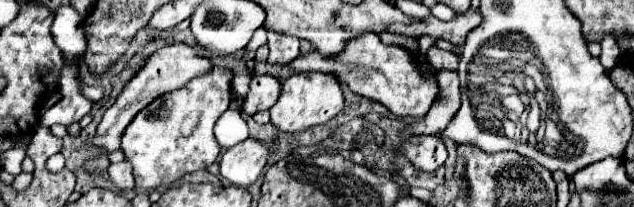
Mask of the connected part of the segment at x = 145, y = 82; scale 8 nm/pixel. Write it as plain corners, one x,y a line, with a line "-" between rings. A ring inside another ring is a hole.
167,44
163,46
161,50
157,50
149,60
147,64
137,72
137,76
123,88
123,92
119,94
119,98
115,100
115,104
105,112
101,124
97,126
97,132
91,140
91,144
95,148
101,148
101,150
107,150
107,152
113,152
113,150
119,150
121,148
121,136
125,132
125,128
131,124
131,120
145,108
149,106
155,98
167,94
167,92
173,92
177,88
181,88
185,82
189,82
191,78
195,76
201,76
209,70
211,62
207,58
201,58
195,54
195,50
187,44

